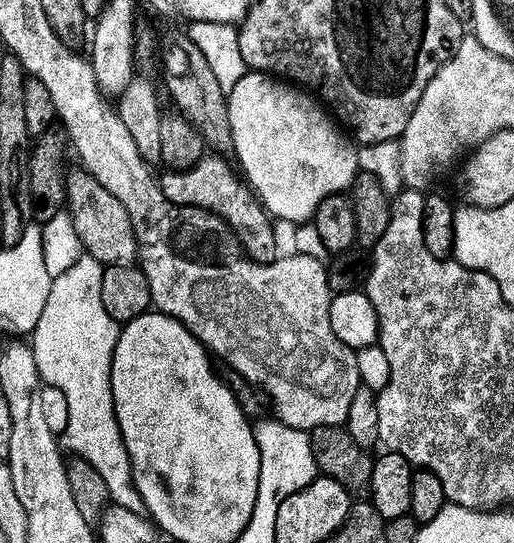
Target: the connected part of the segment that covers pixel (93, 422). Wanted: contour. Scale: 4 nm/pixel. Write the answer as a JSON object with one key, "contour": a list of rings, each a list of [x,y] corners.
{"contour":[[[83,253],[83,261],[77,259],[65,273],[51,279],[47,305],[43,305],[45,319],[40,319],[41,323],[45,323],[45,331],[32,331],[31,346],[35,365],[45,363],[45,367],[41,367],[40,371],[45,371],[45,375],[53,379],[53,385],[57,383],[53,391],[65,394],[65,415],[69,418],[69,424],[65,427],[65,439],[74,451],[72,454],[89,462],[98,471],[99,477],[103,477],[103,481],[106,482],[110,500],[116,506],[137,511],[141,499],[137,496],[136,489],[129,484],[133,479],[133,471],[129,468],[129,455],[125,452],[125,443],[121,440],[121,427],[117,424],[116,413],[113,412],[115,391],[105,391],[105,367],[111,371],[115,367],[115,355],[110,353],[109,347],[118,350],[113,343],[113,324],[118,320],[109,323],[109,319],[105,319],[109,310],[101,311],[105,303],[97,303],[97,287],[103,285],[105,276],[105,273],[99,273],[102,266],[99,261],[91,261],[91,256]]]}

